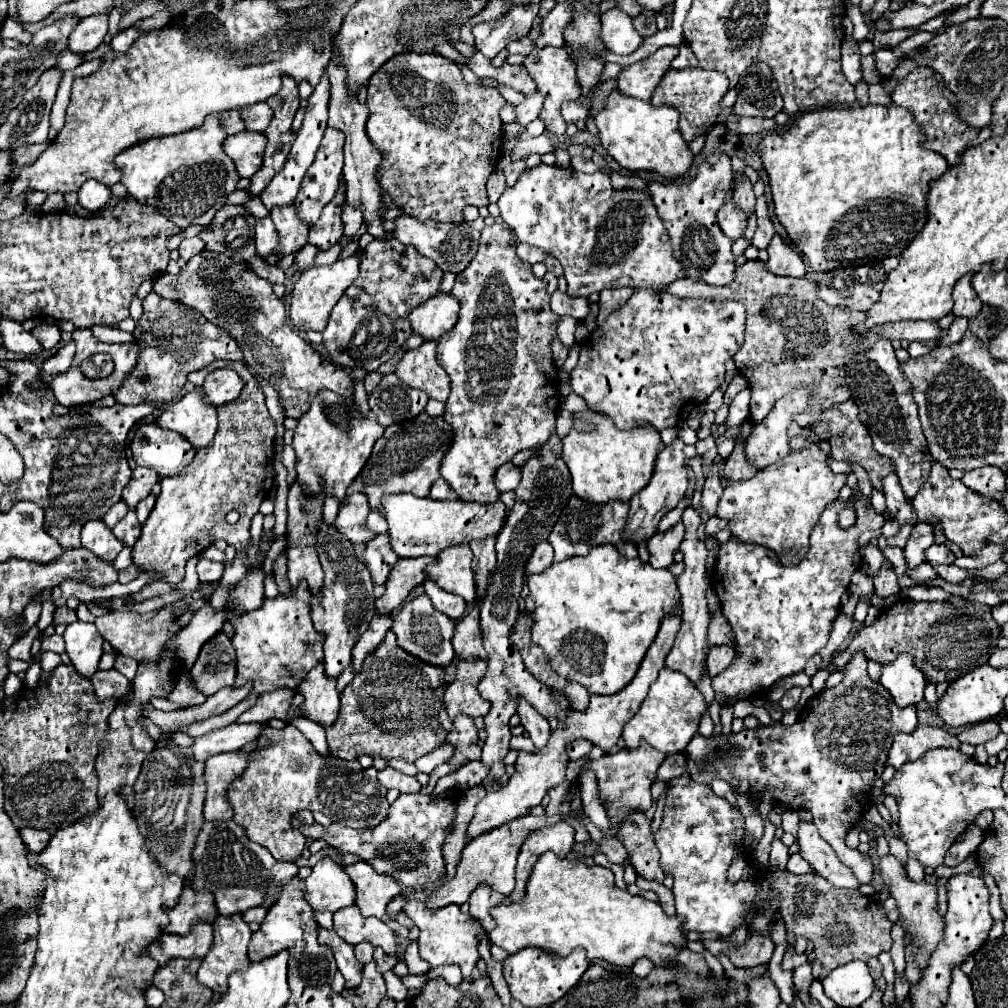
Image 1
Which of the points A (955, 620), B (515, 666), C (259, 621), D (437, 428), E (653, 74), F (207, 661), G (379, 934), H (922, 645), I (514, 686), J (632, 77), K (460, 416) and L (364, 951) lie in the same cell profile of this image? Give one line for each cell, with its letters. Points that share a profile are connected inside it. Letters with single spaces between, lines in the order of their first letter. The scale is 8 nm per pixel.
A H
B I
C
D
E J
F
G
K
L

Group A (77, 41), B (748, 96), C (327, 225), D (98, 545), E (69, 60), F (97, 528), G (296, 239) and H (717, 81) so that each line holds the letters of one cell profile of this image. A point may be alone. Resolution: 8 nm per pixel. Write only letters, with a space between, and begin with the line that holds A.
A
B
C
D F
E
G
H

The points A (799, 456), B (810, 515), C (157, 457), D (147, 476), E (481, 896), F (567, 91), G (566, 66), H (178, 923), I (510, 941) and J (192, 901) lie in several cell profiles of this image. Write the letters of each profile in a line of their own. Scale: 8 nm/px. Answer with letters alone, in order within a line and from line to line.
A B
C
D
E
F G
H J
I

